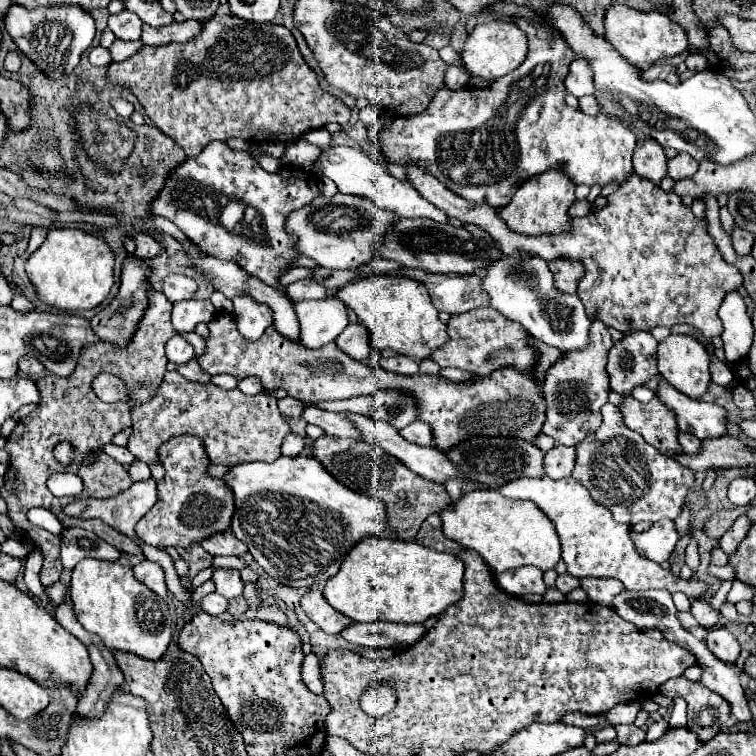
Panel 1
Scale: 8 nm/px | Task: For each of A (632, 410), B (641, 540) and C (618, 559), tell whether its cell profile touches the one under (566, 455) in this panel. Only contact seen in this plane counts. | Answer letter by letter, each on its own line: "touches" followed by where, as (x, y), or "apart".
A: apart
B: apart
C: touches (557, 479)

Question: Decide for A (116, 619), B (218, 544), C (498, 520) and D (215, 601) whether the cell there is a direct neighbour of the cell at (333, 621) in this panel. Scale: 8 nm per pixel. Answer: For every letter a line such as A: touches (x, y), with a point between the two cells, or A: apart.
A: apart
B: apart
C: apart
D: apart

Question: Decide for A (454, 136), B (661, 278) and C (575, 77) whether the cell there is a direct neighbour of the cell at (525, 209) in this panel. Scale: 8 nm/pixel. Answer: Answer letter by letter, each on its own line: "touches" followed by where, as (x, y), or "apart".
A: touches (537, 175)
B: touches (528, 234)
C: apart

